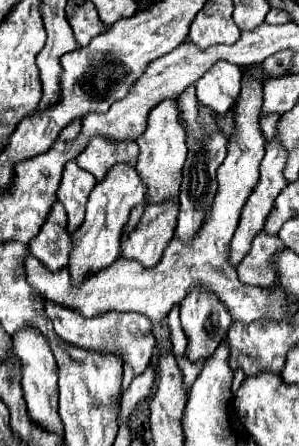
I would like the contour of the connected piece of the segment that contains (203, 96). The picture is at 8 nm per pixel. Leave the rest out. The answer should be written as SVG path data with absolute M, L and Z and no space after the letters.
M225 60L217 62L203 78L199 78L199 82L195 82L199 102L215 110L217 114L229 112L235 100L239 98L241 76L241 66L229 64Z

